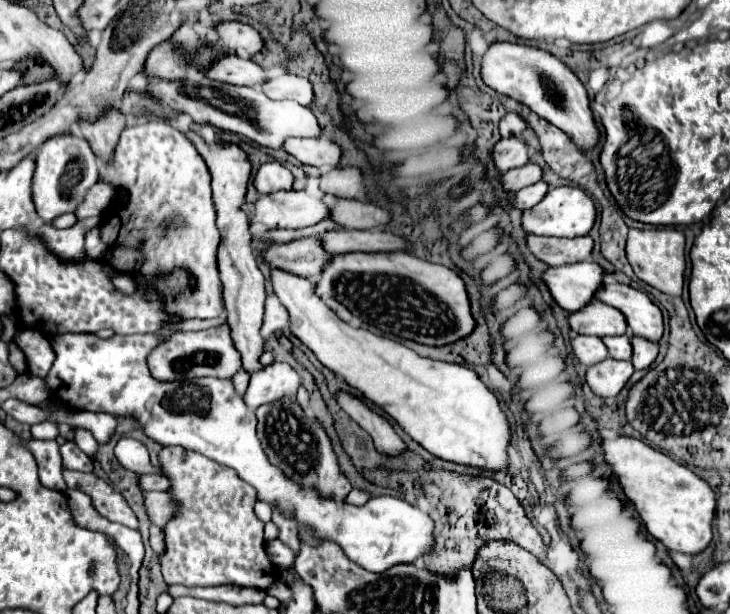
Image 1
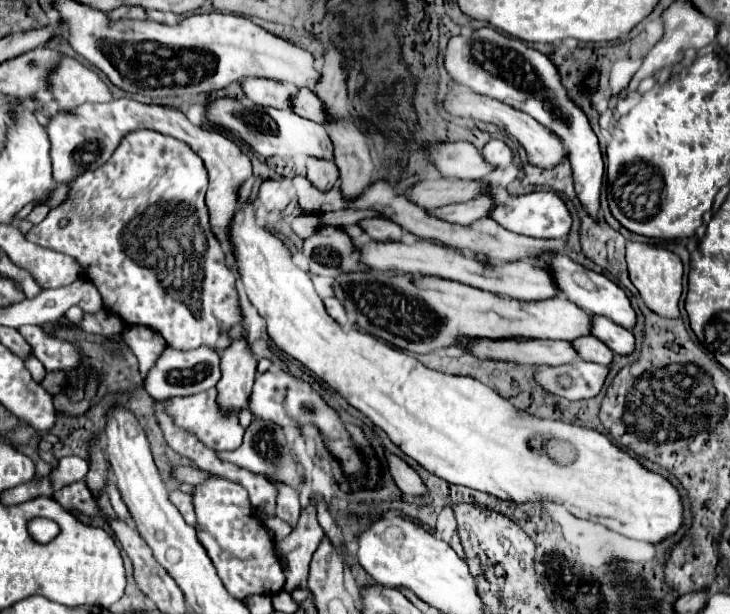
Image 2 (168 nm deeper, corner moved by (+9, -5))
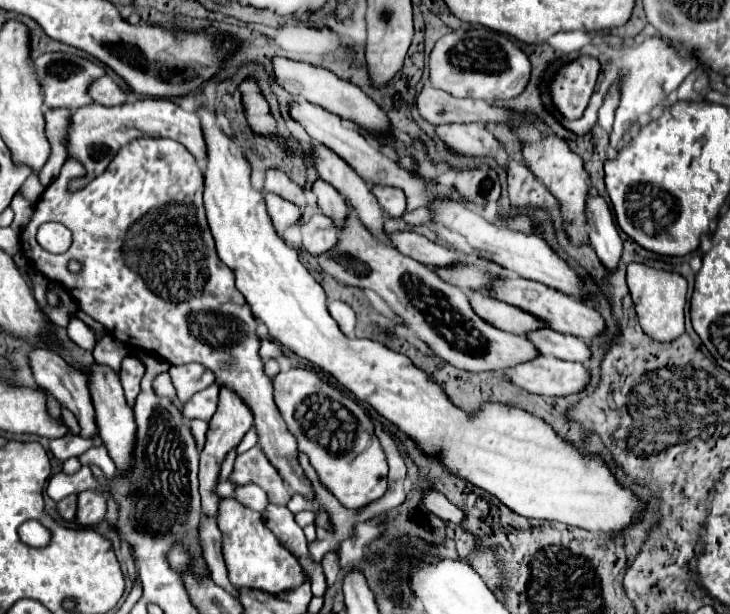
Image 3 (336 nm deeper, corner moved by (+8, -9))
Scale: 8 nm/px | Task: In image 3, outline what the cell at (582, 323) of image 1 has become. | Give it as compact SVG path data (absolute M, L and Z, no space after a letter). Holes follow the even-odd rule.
M480 291L472 293L470 303L472 303L472 309L484 321L496 325L498 329L504 329L504 331L510 331L516 335L524 335L530 329L544 329L544 325L536 317L532 317L530 313L524 313L522 309L514 309L512 305L496 301Z

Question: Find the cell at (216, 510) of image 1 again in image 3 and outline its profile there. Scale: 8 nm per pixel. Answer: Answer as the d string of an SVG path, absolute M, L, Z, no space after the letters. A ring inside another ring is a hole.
M222 499L218 513L218 527L224 533L222 547L230 581L236 587L250 587L278 595L282 591L294 591L306 581L304 569L298 563L298 559L288 549L282 547L276 535L264 525L260 513L246 509L236 499Z

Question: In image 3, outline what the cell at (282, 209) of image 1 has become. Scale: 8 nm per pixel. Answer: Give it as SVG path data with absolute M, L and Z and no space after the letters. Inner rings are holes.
M420 207L412 213L406 213L404 215L404 223L410 223L410 225L422 225L422 223L430 223L430 211L426 207Z

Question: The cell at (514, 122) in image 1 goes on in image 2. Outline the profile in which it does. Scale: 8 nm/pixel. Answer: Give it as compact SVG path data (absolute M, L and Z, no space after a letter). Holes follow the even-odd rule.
M499 137L491 139L491 141L481 149L481 153L483 153L483 157L487 157L487 161L491 161L493 165L497 165L499 169L507 167L507 165L513 161L513 151L511 151L511 147L509 147L503 139L499 139Z

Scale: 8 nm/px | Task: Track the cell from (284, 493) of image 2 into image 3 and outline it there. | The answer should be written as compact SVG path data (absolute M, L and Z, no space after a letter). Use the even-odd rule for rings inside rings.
M258 445L236 457L234 473L230 479L232 483L238 483L238 485L246 485L246 483L260 485L268 493L270 503L276 503L276 505L286 505L292 497L282 477L276 473L276 469L272 467L272 463L266 459L266 455Z

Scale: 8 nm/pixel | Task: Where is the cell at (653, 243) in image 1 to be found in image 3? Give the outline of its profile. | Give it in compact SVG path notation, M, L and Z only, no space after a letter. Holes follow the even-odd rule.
M642 263L626 267L626 283L638 315L642 331L656 343L670 343L684 333L684 305L686 305L686 279L672 271L658 271Z

